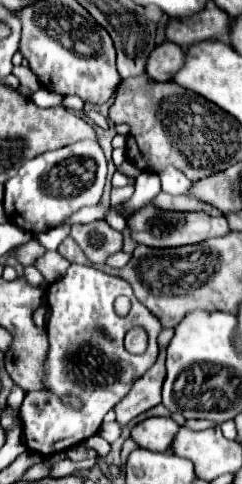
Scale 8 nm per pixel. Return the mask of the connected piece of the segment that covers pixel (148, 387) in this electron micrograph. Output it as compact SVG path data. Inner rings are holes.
M159 354L153 368L149 368L149 372L145 372L145 376L137 378L131 392L125 396L125 400L121 400L121 404L117 404L117 408L115 408L117 422L121 426L125 426L135 416L161 404L163 380L165 380L165 354Z

